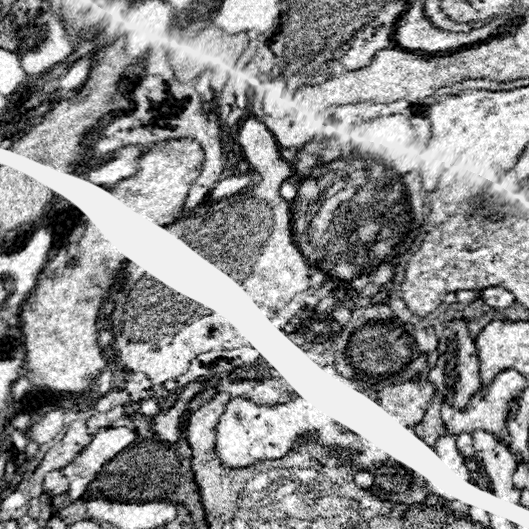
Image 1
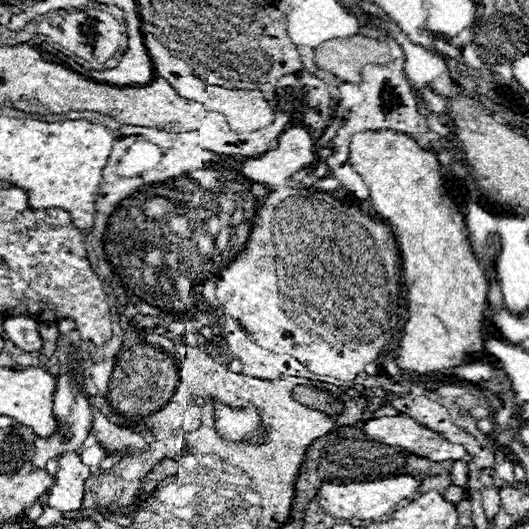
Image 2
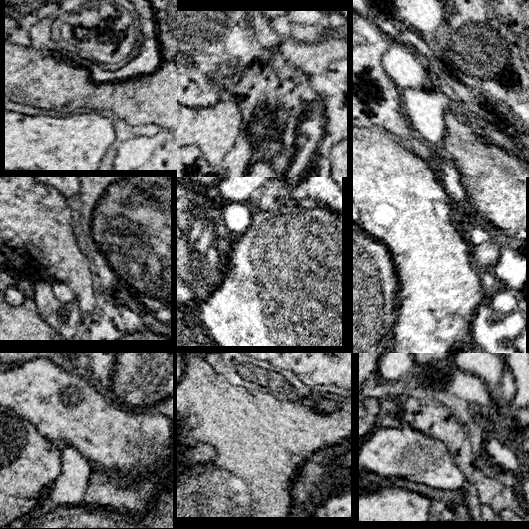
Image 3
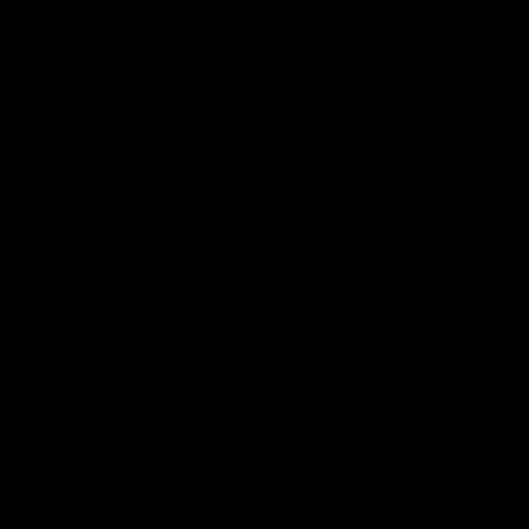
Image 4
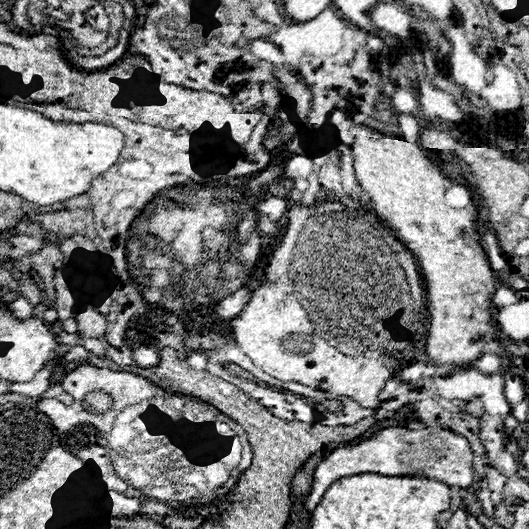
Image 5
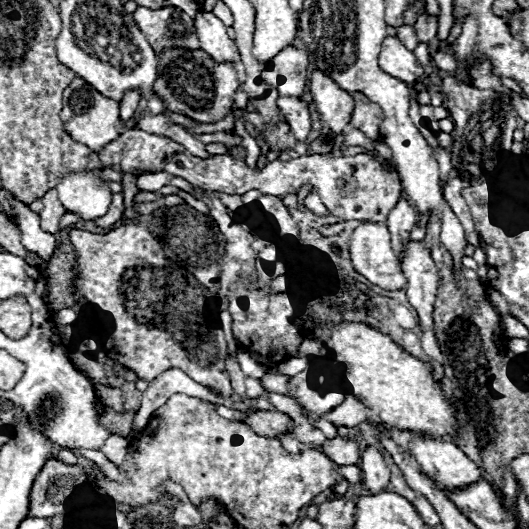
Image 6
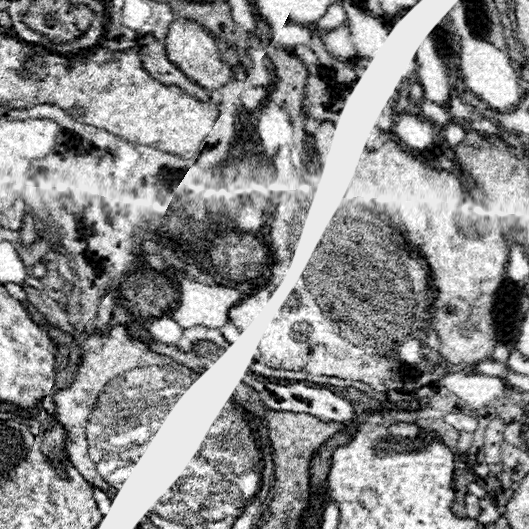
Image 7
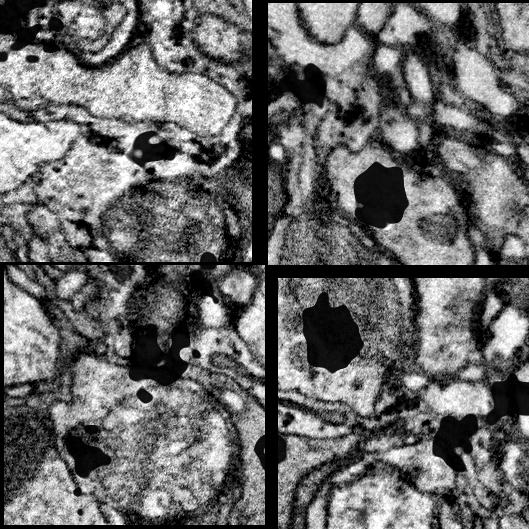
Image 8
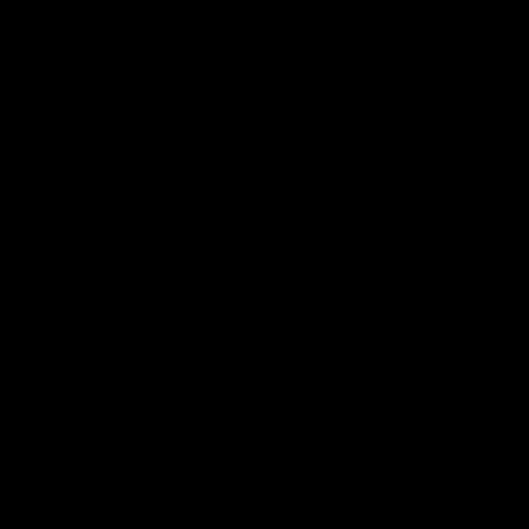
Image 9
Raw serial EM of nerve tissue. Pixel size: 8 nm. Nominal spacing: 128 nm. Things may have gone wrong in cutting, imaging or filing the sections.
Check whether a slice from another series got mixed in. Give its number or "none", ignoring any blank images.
6

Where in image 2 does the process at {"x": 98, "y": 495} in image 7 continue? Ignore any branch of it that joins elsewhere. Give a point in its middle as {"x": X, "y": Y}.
{"x": 68, "y": 495}

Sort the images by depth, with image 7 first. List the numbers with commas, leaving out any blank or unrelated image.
7, 8, 5, 3, 2, 1

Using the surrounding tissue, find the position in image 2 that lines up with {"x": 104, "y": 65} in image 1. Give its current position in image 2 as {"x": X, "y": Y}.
{"x": 439, "y": 70}

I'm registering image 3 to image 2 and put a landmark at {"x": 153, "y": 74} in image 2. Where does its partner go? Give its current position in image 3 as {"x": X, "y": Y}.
{"x": 160, "y": 61}

